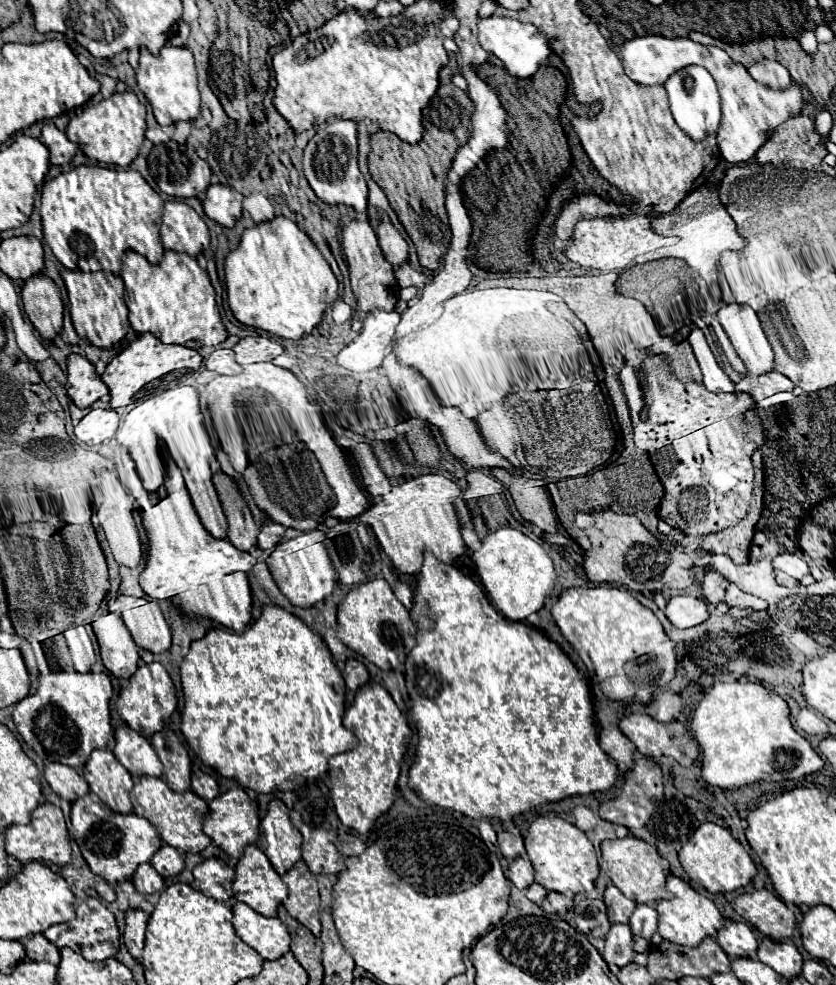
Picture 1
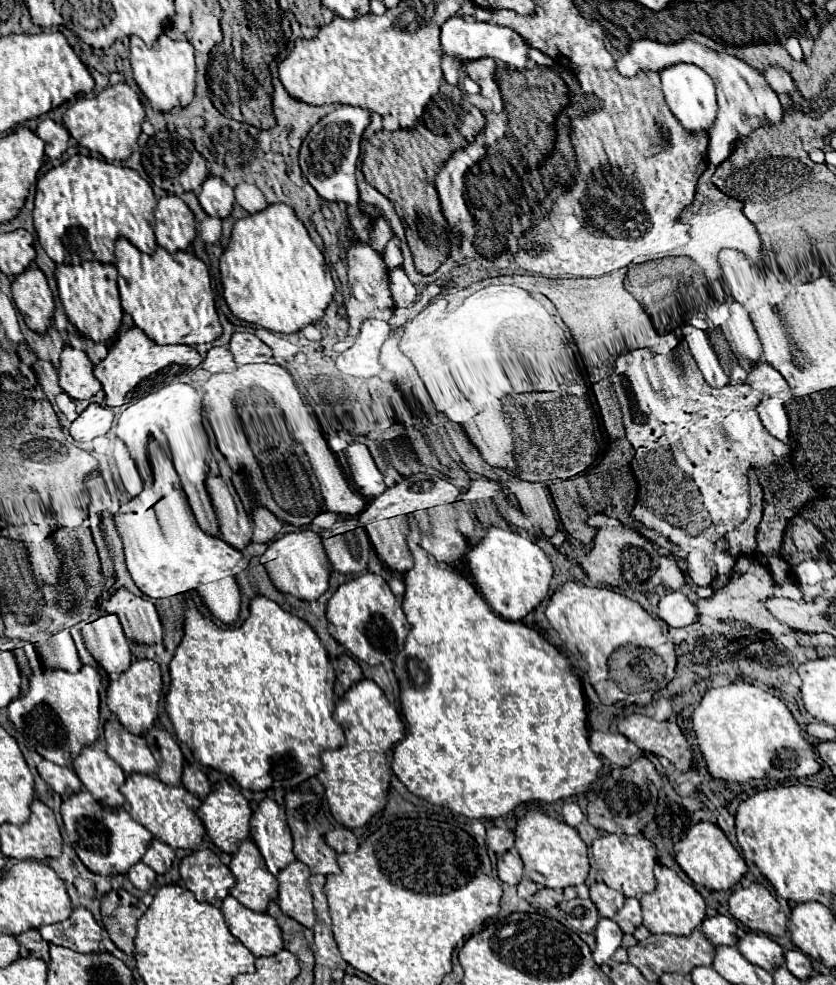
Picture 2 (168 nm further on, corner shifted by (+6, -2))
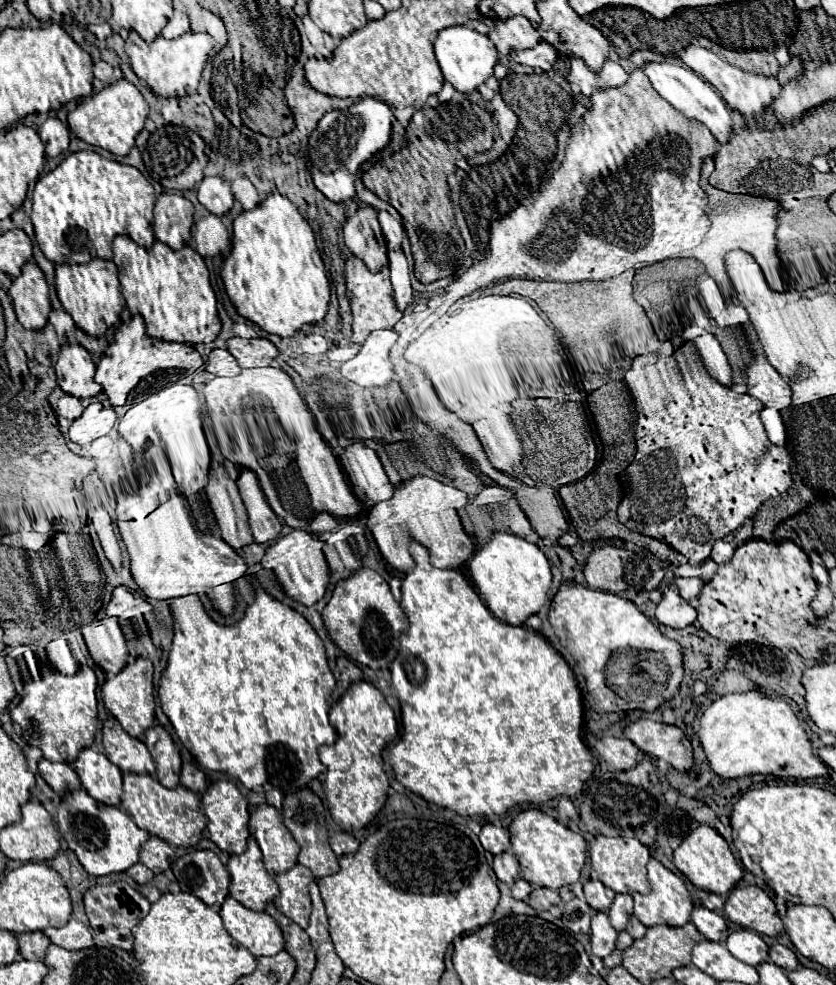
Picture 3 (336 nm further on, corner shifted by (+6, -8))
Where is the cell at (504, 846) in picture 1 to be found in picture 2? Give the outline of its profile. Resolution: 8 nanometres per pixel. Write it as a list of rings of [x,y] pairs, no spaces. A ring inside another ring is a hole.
[[[491,827],[487,829],[487,847],[491,851],[495,851],[497,855],[507,853],[513,847],[513,833],[509,829],[499,829],[499,827]]]

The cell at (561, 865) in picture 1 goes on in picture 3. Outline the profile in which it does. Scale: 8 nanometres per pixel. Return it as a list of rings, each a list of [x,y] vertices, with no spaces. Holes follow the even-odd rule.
[[[539,809],[521,811],[511,821],[509,833],[511,833],[513,855],[519,859],[519,865],[521,865],[521,871],[519,871],[521,879],[555,891],[579,879],[581,867],[587,859],[587,843],[579,833],[571,831],[569,827],[561,825],[551,815],[545,815]]]

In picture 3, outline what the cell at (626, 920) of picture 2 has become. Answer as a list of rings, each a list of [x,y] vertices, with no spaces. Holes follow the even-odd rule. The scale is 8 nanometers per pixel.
[[[617,893],[613,903],[609,905],[609,921],[617,931],[623,931],[627,927],[629,917],[633,915],[633,899],[629,893]]]

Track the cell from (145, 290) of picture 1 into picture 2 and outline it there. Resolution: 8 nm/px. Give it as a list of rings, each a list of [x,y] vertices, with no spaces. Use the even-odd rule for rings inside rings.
[[[127,239],[117,241],[115,257],[123,311],[133,317],[149,339],[157,345],[199,345],[221,337],[209,271],[201,259],[185,251],[171,255],[163,247],[157,247],[153,255],[145,255]]]

